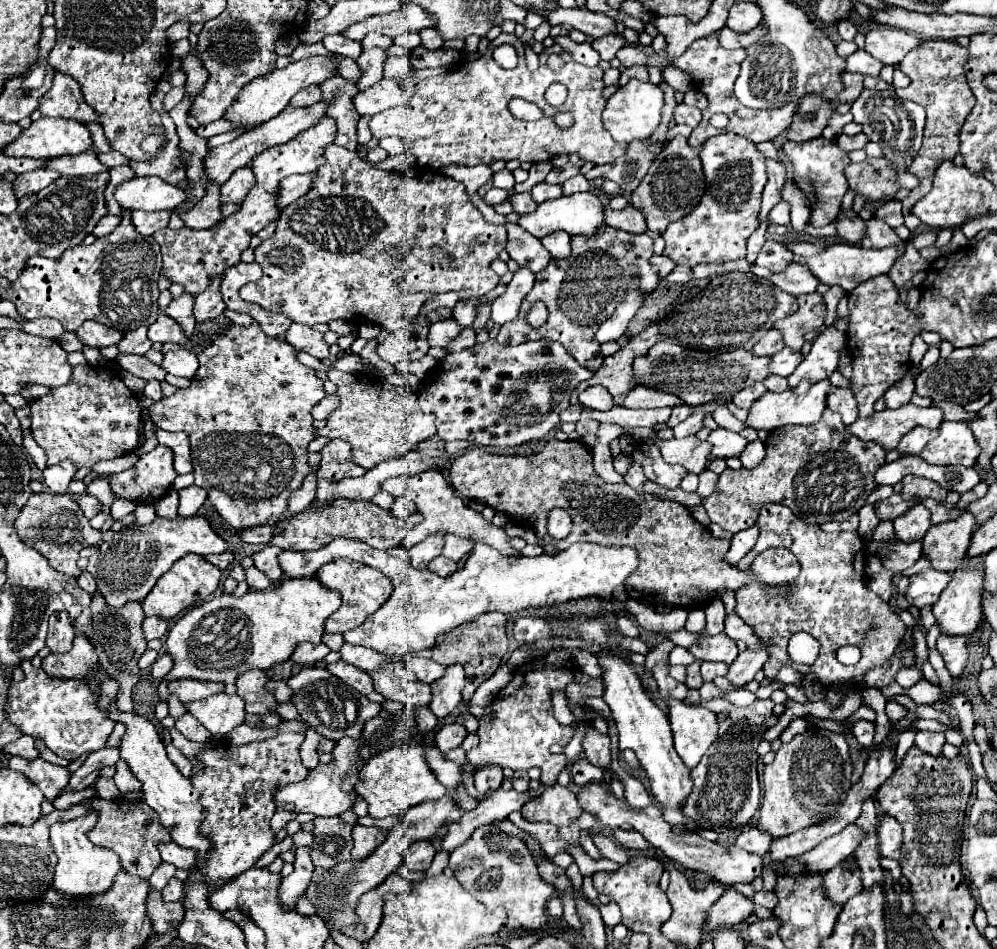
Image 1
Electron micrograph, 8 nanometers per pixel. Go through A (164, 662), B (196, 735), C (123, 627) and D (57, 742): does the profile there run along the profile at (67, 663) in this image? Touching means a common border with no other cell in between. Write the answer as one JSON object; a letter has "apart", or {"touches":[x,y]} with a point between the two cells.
{"A":"apart","B":"apart","C":{"touches":[90,644]},"D":{"touches":[58,676]}}

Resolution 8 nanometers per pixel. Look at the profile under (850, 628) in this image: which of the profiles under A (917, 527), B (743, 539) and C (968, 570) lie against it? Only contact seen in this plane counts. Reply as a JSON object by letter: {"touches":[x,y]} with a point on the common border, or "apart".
{"A":"apart","B":{"touches":[752,546]},"C":"apart"}

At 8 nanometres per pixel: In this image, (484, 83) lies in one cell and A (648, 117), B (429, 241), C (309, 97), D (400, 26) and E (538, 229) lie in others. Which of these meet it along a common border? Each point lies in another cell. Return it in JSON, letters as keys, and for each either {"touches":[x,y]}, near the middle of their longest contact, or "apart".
{"A":{"touches":[608,130]},"B":{"touches":[427,168]},"C":"apart","D":"apart","E":"apart"}

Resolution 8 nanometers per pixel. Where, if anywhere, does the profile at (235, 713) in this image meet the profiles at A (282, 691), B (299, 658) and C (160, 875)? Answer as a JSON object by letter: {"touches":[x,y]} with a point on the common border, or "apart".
{"A":"apart","B":"apart","C":"apart"}

